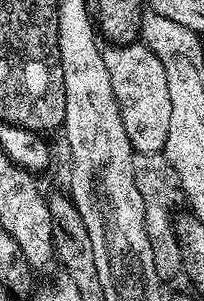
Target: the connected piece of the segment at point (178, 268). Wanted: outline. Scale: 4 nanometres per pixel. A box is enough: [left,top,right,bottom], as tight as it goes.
[133,152,182,282]

